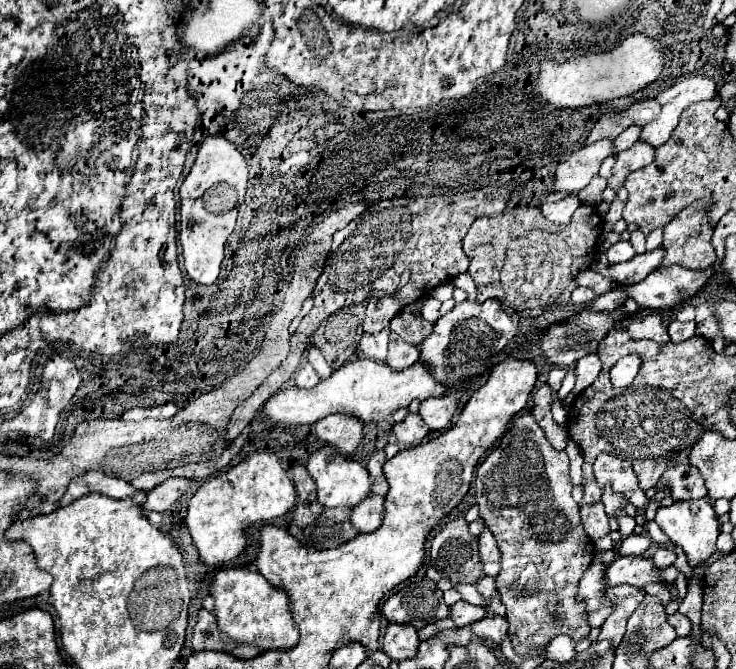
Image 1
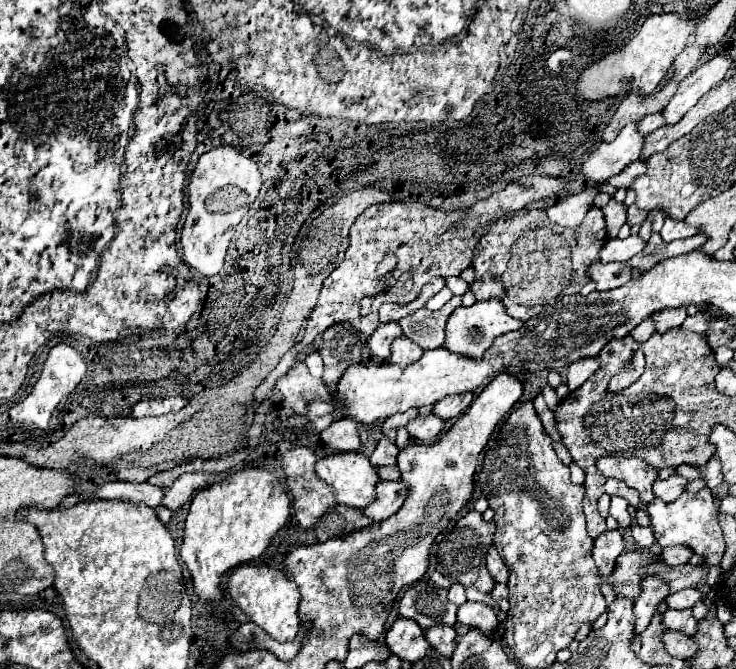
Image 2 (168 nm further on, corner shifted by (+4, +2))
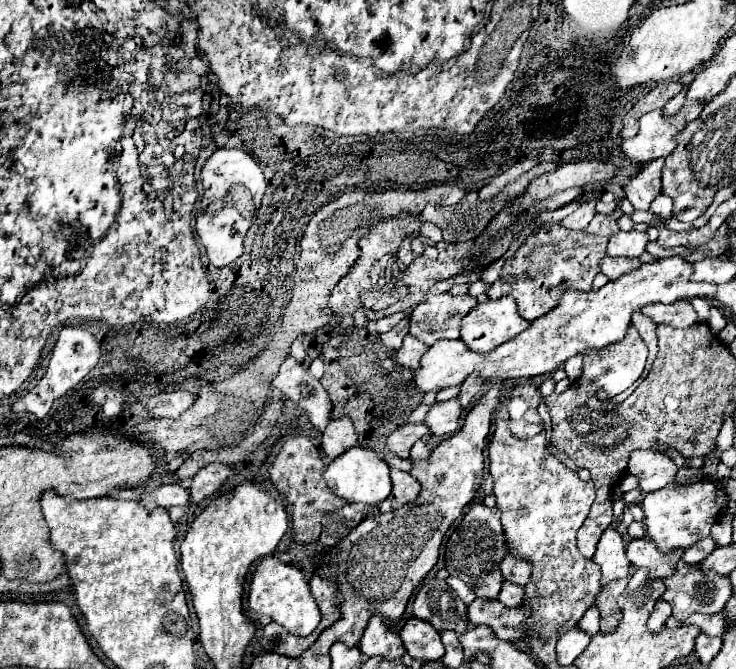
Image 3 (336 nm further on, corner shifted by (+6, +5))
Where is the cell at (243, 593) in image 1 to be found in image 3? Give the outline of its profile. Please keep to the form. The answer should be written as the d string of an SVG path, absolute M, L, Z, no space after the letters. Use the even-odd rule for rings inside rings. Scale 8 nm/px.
M268 556L258 564L252 584L250 584L248 606L254 612L262 612L262 614L270 616L274 622L282 624L288 632L292 632L296 636L312 634L322 620L320 608L312 596L306 576L296 566L284 564L282 560L274 558L274 556Z

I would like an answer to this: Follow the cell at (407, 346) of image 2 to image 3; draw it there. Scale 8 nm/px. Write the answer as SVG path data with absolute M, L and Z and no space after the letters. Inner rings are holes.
M408 334L404 338L402 348L396 352L396 362L404 368L416 370L416 368L420 368L420 358L424 356L426 350L428 350L428 346L424 342L420 342L420 340L416 340L414 336Z

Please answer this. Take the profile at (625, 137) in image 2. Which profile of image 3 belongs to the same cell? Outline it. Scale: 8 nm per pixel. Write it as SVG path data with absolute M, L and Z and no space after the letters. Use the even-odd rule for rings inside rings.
M690 100L674 116L664 116L664 110L662 108L648 112L646 116L640 118L640 132L634 138L630 138L630 140L622 140L622 146L620 148L622 148L624 156L630 162L642 162L642 164L644 162L650 162L650 160L656 160L660 156L668 156L676 148L676 136L686 128L688 122L696 120L702 114L704 106L706 106L706 100Z

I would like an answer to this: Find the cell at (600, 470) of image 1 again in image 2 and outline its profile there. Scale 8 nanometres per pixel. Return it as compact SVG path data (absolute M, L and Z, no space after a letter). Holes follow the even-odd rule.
M606 455L596 461L596 467L604 477L614 477L618 481L624 481L628 487L636 489L640 493L640 501L644 505L654 499L652 483L656 481L658 471L654 467L650 467L648 463L644 463L642 459Z

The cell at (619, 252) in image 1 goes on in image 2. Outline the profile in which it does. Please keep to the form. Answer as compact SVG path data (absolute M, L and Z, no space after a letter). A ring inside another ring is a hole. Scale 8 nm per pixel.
M630 235L626 239L608 239L600 251L600 261L610 263L610 261L628 261L634 257L638 251L642 251L646 243L638 235Z

